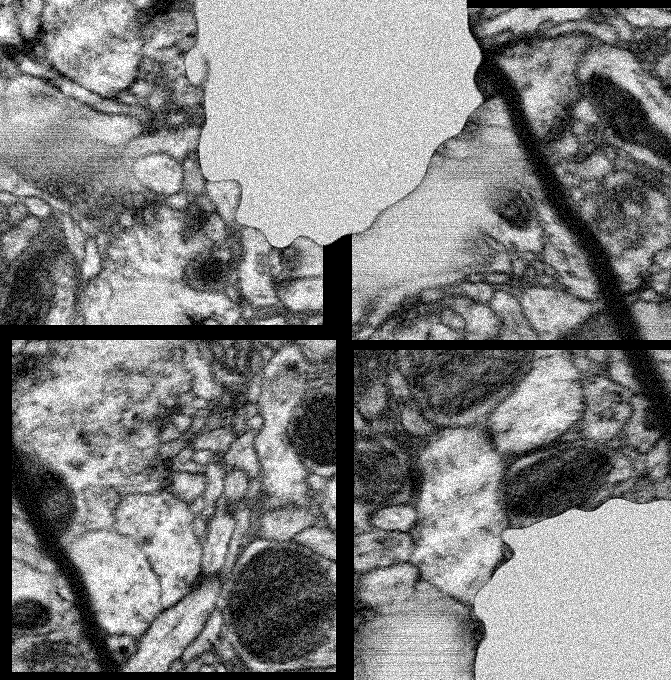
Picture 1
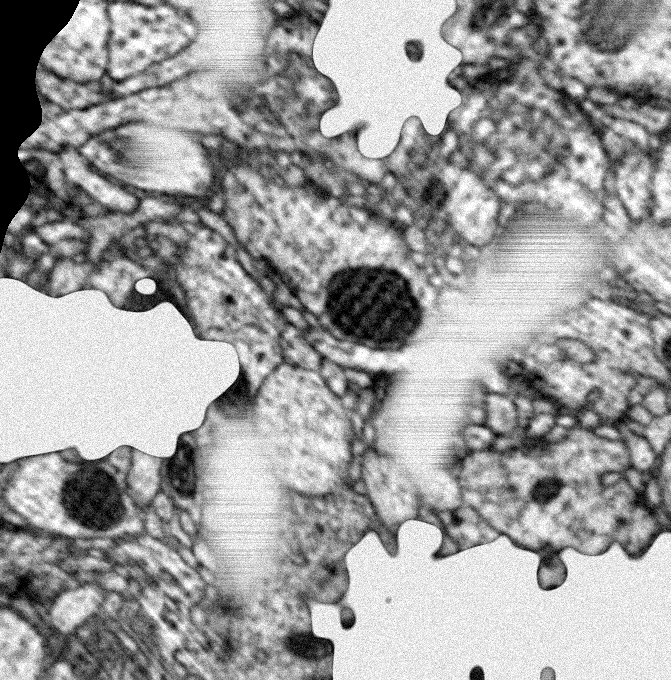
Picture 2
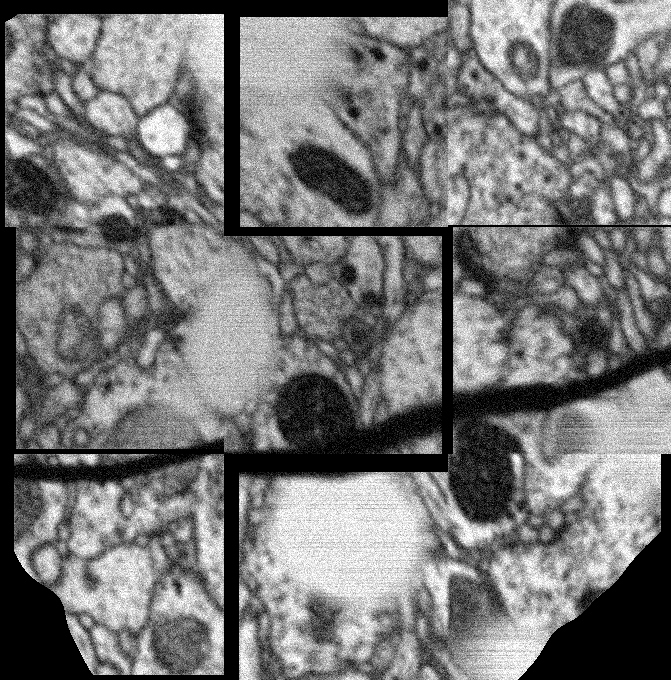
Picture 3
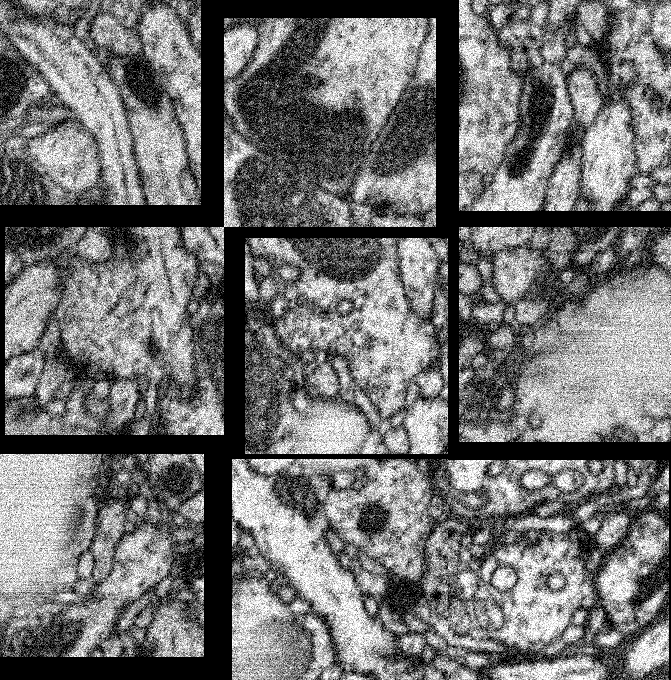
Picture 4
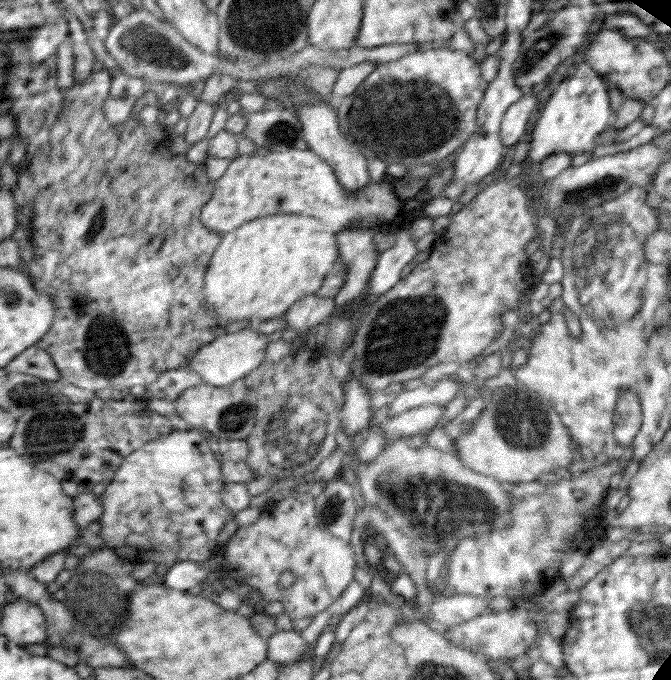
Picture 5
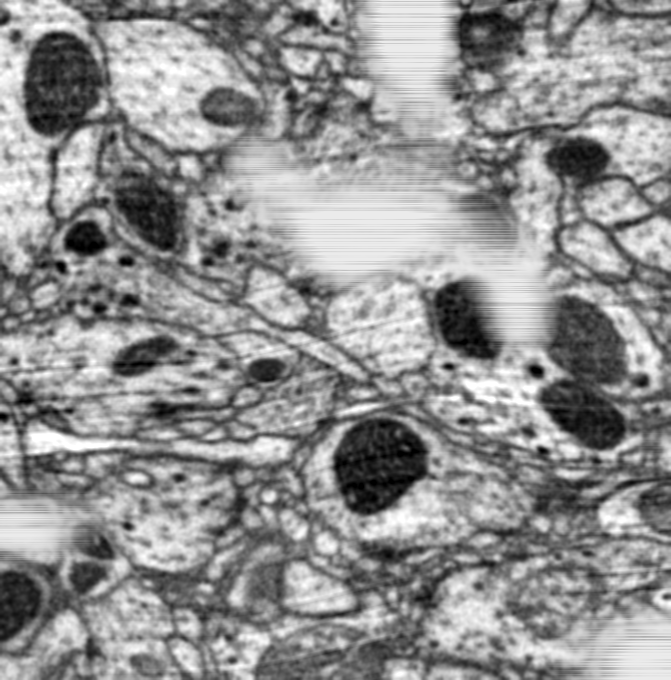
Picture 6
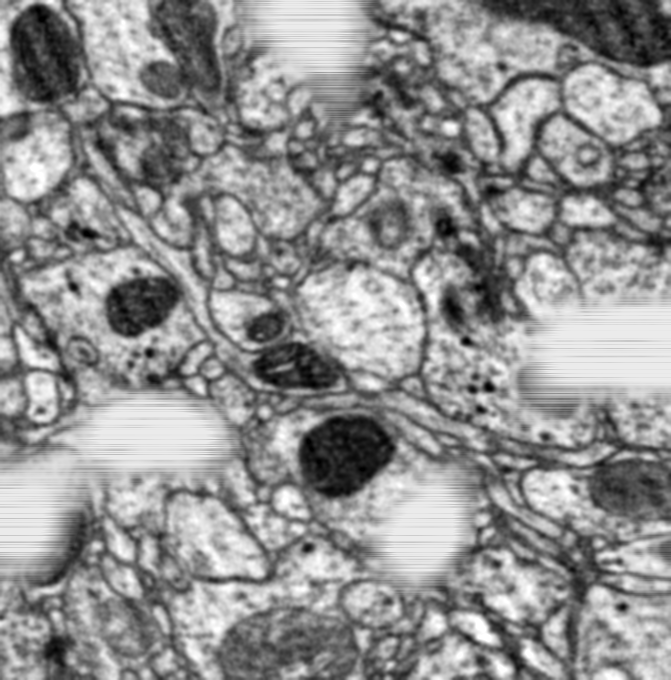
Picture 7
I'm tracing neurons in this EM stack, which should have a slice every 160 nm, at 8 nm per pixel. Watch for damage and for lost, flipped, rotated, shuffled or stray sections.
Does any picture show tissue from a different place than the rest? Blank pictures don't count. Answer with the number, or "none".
4

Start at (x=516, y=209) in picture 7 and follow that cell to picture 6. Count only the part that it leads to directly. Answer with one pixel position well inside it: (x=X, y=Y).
(x=594, y=246)

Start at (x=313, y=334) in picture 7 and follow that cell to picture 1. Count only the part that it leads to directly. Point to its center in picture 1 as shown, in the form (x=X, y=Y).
(x=111, y=581)

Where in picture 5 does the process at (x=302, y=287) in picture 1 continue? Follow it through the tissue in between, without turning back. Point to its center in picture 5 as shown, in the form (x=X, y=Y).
(x=500, y=636)

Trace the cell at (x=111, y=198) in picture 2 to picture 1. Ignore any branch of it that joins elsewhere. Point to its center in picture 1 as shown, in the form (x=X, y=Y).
(x=640, y=16)

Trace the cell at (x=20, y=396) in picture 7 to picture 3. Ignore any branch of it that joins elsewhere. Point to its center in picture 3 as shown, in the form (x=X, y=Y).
(x=111, y=114)

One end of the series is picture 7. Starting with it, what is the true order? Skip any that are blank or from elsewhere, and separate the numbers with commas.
7, 3, 6, 2, 5, 1

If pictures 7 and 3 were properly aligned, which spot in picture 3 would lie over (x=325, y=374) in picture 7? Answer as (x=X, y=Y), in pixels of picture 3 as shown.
(x=363, y=369)

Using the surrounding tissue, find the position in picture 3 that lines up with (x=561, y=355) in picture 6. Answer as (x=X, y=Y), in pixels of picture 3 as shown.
(x=532, y=424)

